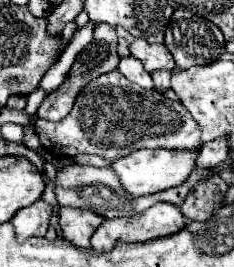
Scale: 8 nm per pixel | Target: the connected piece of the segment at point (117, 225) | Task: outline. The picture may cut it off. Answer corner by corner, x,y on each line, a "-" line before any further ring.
157,202
131,218
105,220
91,236
93,250
111,250
117,240
123,242
145,242
159,236
169,236
185,226
187,218
181,214
179,206
169,202

